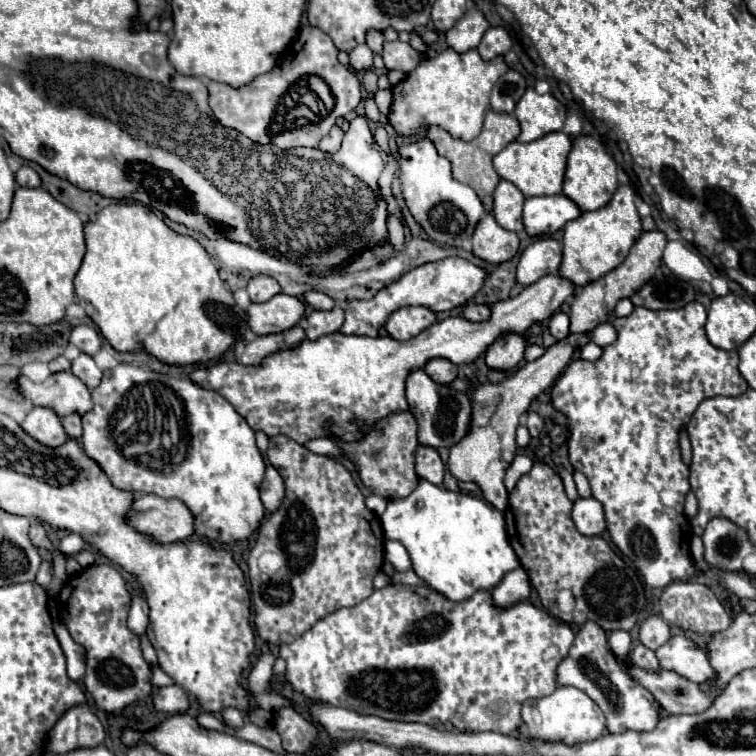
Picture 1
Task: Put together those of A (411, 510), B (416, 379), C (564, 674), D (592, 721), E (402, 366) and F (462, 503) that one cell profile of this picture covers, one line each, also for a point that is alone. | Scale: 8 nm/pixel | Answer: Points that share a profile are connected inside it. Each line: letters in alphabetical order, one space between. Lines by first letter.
A F
B
C
D
E

